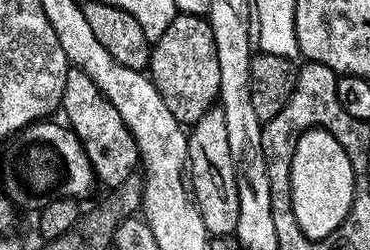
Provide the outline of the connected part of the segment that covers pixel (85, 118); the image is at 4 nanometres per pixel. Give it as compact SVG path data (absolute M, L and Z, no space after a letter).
M78 68L70 69L67 76L63 114L66 114L68 125L73 128L82 139L93 161L96 177L106 182L112 188L118 188L127 181L132 174L138 173L141 161L140 150L136 138L108 99L87 75Z

